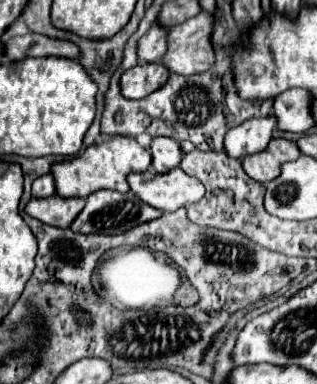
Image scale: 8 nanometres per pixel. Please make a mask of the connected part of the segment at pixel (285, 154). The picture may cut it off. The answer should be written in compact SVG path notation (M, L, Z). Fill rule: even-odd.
M274 138L266 146L266 150L244 156L242 158L242 168L252 180L258 180L258 182L266 184L280 174L280 166L284 162L296 160L298 156L300 156L300 150L294 142L290 142L286 138Z

